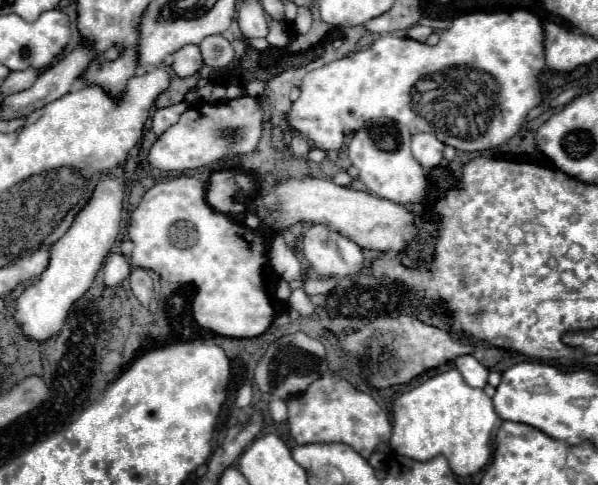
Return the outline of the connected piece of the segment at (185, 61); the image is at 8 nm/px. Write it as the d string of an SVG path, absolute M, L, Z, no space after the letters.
M183 46L181 50L177 50L177 54L173 54L173 72L179 78L189 78L193 74L197 74L205 64L201 60L201 52L197 46Z

